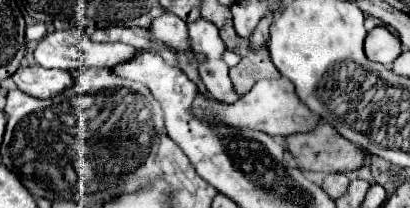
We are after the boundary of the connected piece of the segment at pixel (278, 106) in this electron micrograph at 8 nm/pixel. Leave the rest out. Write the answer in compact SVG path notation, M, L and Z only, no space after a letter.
M279 77L279 81L269 81L263 79L259 81L259 85L255 85L245 97L241 97L241 101L237 101L235 105L221 105L217 101L211 101L203 95L199 95L195 99L195 115L201 119L221 119L227 125L235 125L235 127L249 127L255 131L263 131L269 135L293 135L293 133L309 133L315 129L315 125L319 125L321 117L315 115L311 109L307 109L307 105L297 97L291 81L287 81L285 77Z

